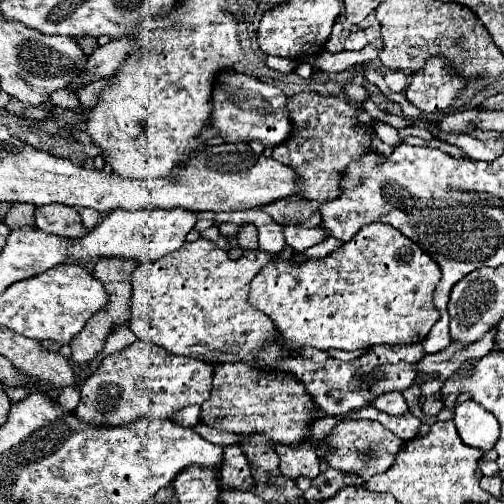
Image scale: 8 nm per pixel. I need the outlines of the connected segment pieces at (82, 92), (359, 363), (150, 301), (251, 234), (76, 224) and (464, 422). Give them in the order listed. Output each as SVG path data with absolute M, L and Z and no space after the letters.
M108 77L95 81L80 89L77 95L79 95L81 105L83 105L83 107L91 107L91 105L95 105L95 103L97 103L97 99L99 99L99 93L101 93L101 91L103 91L103 89L107 87L112 80L113 77Z
M419 343L415 345L377 345L371 347L363 357L353 361L327 359L325 363L315 363L311 359L303 359L299 351L291 355L291 361L283 363L283 367L275 367L275 371L291 373L297 381L305 385L305 391L313 397L313 401L327 415L339 415L345 411L361 409L369 405L375 397L385 395L389 391L405 391L417 381L415 363L425 355Z
M185 241L179 251L171 251L155 263L137 265L131 273L131 331L138 339L153 341L175 355L203 359L211 365L243 361L255 369L251 359L255 347L271 335L271 319L251 307L249 285L271 259L289 259L291 255L291 247L283 247L279 253L257 249L245 251L241 259L233 261L213 241Z
M245 225L237 233L237 241L243 249L257 249L257 229L253 225Z
M51 203L35 209L35 227L49 235L61 237L83 237L87 231L81 225L79 213L61 203Z
M471 399L463 401L455 409L455 427L461 441L469 447L489 453L499 439L500 429L497 419L481 405Z

